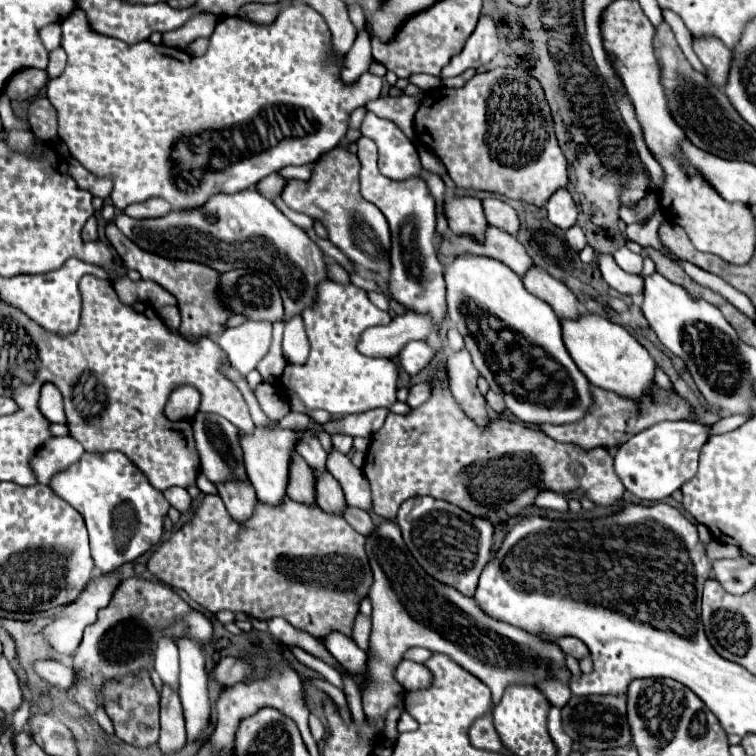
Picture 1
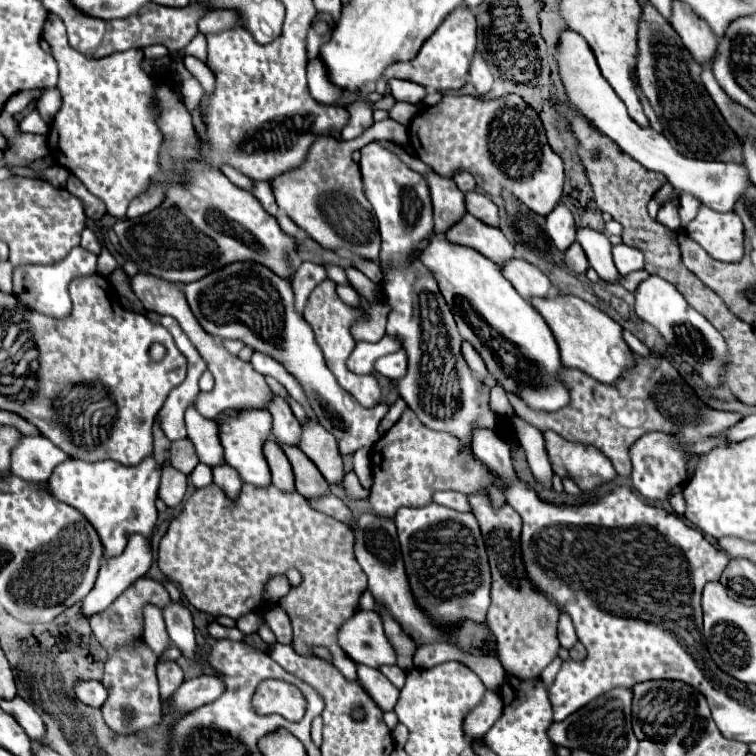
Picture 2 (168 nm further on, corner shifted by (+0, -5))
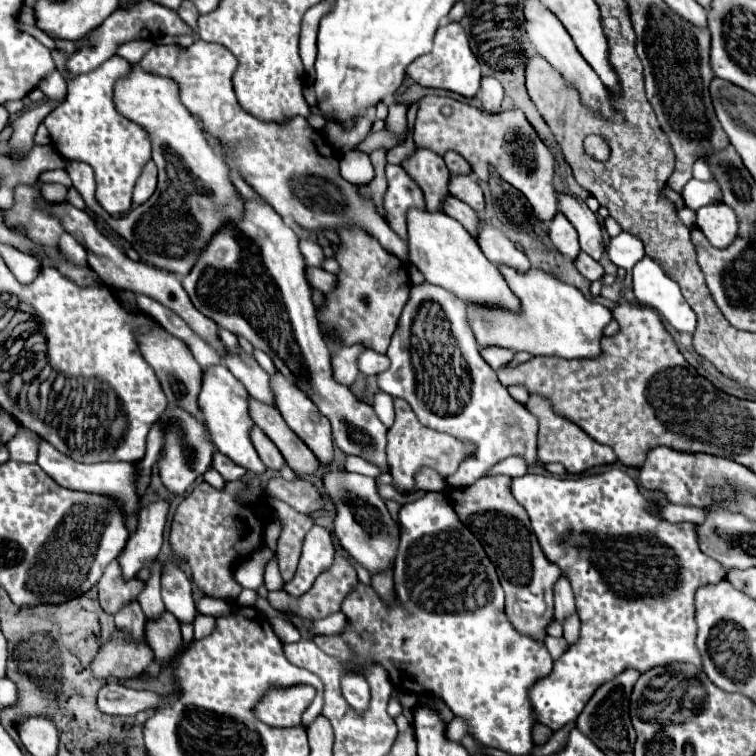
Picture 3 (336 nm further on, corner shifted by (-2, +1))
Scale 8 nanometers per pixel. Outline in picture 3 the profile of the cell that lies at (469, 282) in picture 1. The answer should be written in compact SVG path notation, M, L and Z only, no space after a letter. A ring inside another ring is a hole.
M410 209L408 213L408 259L426 277L428 283L440 285L454 293L466 305L492 307L518 313L520 299L506 287L506 279L500 275L498 267L490 263L480 251L478 241L446 213L430 213L420 209Z

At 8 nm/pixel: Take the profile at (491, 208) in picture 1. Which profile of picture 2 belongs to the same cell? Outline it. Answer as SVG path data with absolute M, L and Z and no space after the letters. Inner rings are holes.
M466 193L466 211L486 225L498 227L498 207L482 193Z

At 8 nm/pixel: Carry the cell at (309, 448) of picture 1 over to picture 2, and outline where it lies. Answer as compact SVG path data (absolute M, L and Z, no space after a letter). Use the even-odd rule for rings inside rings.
M272 393L272 399L266 407L272 415L272 435L286 445L298 445L300 439L300 421L294 417L294 413L290 411L288 403L278 395Z

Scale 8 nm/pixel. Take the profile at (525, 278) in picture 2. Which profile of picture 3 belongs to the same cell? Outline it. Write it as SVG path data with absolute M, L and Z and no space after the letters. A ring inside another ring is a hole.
M486 225L482 229L482 237L478 237L478 245L480 245L482 253L494 265L506 265L506 267L512 267L520 273L530 271L528 257L508 237L504 237L498 229Z

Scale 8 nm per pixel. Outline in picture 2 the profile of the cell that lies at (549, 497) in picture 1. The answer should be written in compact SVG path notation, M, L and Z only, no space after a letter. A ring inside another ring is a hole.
M512 417L512 425L514 431L518 435L518 443L526 453L528 465L534 473L534 477L542 483L542 485L550 485L550 477L552 477L552 467L548 463L546 457L546 449L544 449L544 437L542 431L536 429L534 425L528 425L524 419L520 417Z

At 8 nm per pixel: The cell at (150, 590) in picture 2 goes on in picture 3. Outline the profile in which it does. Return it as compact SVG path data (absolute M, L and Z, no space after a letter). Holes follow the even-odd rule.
M110 563L110 567L106 567L102 579L98 581L98 595L100 595L100 607L110 613L116 615L124 605L136 601L138 593L144 589L144 581L140 579L130 579L130 581L122 581L122 577L116 573L116 563Z

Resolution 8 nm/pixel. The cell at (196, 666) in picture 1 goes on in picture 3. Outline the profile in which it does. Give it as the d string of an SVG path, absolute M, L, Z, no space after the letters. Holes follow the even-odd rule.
M166 565L162 573L162 601L166 611L180 623L194 623L198 611L192 599L192 585L176 565Z

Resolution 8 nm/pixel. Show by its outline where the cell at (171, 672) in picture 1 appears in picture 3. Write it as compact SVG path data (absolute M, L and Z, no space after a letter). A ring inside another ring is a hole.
M152 563L152 577L146 581L144 591L138 595L138 603L150 621L160 619L166 611L160 597L160 567L156 563Z

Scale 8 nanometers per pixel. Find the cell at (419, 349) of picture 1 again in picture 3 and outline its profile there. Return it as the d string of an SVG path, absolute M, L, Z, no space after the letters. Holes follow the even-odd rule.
M366 349L358 359L358 367L364 375L380 375L390 367L390 359L378 351Z

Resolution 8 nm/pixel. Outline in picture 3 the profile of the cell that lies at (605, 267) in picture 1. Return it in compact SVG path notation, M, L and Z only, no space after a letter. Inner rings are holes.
M558 195L558 201L560 211L568 217L580 235L580 249L586 251L592 259L600 259L606 251L606 243L602 239L602 227L598 225L596 215L586 207L584 201L576 197Z

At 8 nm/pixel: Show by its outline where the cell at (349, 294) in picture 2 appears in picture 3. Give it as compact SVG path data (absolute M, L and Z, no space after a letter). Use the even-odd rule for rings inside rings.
M308 267L306 277L310 279L310 285L312 285L314 289L320 289L320 291L324 291L324 293L334 291L334 289L336 289L336 285L338 285L336 275L332 275L332 273L324 271L322 267Z

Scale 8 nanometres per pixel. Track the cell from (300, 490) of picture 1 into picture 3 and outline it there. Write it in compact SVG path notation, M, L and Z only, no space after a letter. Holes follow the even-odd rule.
M254 427L252 433L250 433L250 437L252 437L252 443L254 443L254 447L256 447L262 463L268 469L280 471L286 465L286 461L282 459L282 453L278 451L278 447L274 447L274 443L270 441L270 437L266 433L262 433L258 427Z

